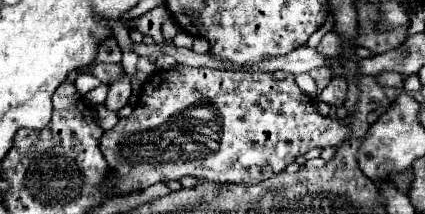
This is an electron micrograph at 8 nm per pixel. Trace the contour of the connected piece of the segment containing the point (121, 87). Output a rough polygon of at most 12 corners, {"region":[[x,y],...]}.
{"region":[[116,81],[110,85],[104,105],[110,111],[118,111],[128,105],[130,81]]}

